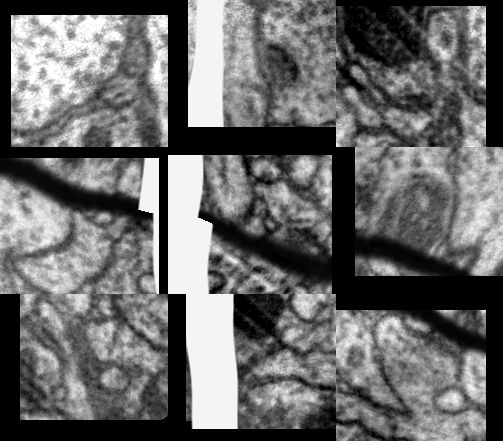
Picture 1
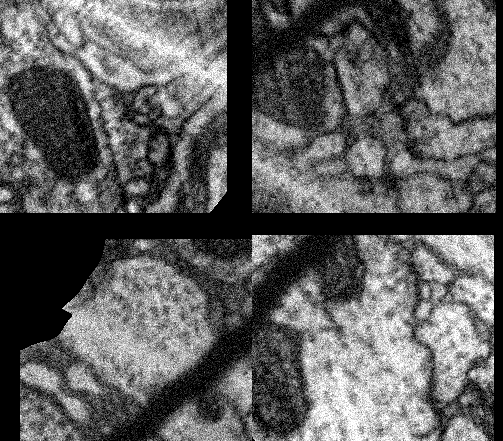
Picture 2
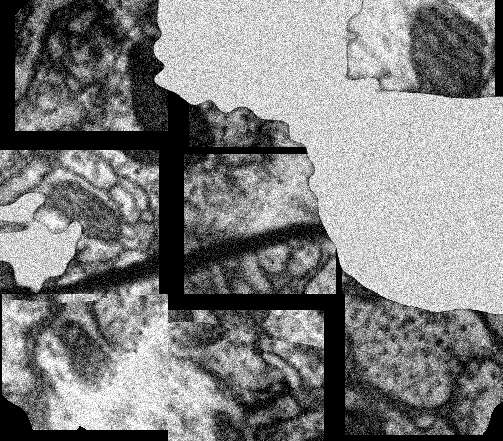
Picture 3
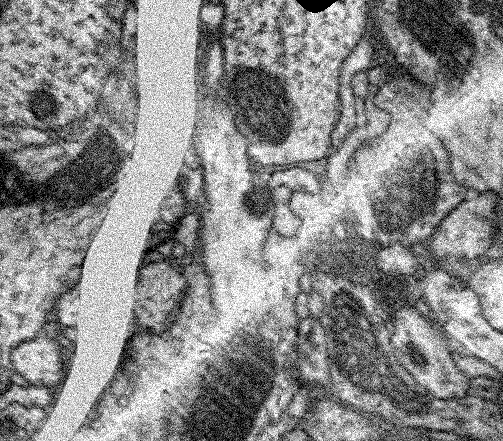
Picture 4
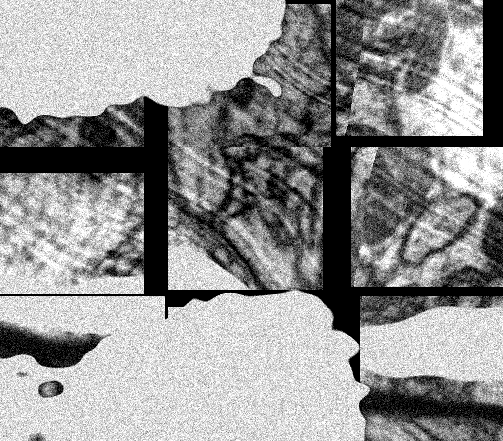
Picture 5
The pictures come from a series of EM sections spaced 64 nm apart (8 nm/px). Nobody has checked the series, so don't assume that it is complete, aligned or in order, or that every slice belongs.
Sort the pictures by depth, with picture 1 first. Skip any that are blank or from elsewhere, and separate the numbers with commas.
1, 5, 3, 2, 4

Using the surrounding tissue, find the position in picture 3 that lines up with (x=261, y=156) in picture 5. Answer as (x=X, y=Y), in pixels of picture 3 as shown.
(x=289, y=264)

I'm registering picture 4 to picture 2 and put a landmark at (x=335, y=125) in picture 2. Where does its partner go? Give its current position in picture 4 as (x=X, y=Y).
(x=402, y=252)

